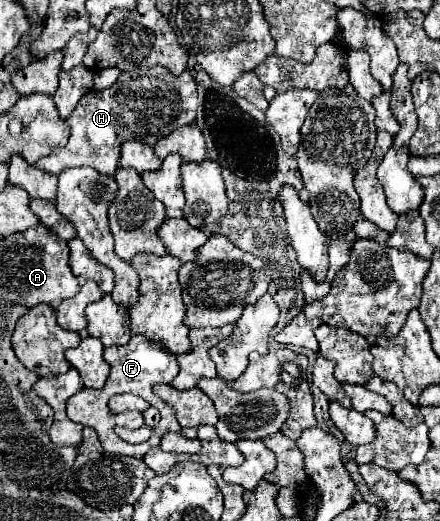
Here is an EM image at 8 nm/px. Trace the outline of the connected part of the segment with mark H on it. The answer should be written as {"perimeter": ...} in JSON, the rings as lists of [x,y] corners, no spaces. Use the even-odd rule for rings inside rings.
{"perimeter":[[[145,67],[123,71],[115,85],[103,91],[89,91],[71,113],[71,137],[67,145],[41,157],[35,167],[59,175],[69,167],[93,167],[103,175],[113,175],[119,163],[121,143],[133,139],[145,145],[155,145],[171,131],[195,121],[197,113],[197,85],[189,71],[181,75],[169,73],[165,67]]]}

